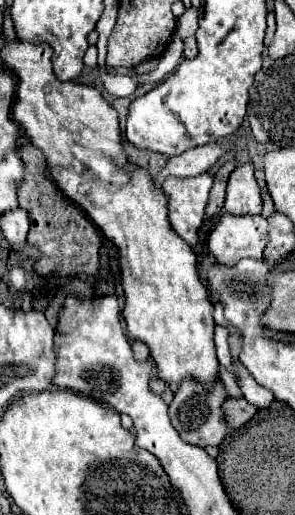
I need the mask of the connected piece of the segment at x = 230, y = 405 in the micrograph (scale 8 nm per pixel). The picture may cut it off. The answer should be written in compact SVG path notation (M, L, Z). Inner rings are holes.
M227 397L227 401L223 403L223 411L225 411L229 427L237 429L237 427L243 427L255 415L257 409L245 397L239 397L239 399Z

